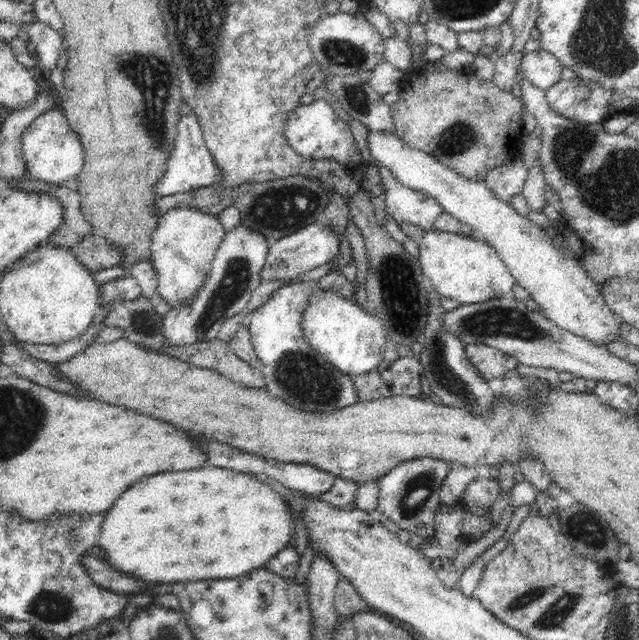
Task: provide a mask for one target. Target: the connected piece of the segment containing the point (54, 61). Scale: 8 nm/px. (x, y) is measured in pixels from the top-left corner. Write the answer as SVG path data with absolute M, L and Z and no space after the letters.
M33 20L24 30L28 32L30 40L37 45L36 55L41 64L37 67L38 73L44 76L50 74L58 65L58 60L65 50L63 36L39 20Z

